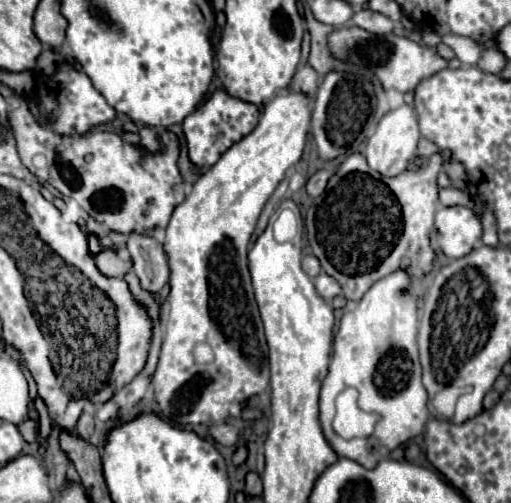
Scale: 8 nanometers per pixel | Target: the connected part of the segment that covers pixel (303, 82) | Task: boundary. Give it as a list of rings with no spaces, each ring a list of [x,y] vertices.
[[[303,64],[297,68],[297,72],[293,74],[293,90],[297,92],[305,92],[305,94],[313,94],[317,86],[317,72],[313,70],[313,66]]]

